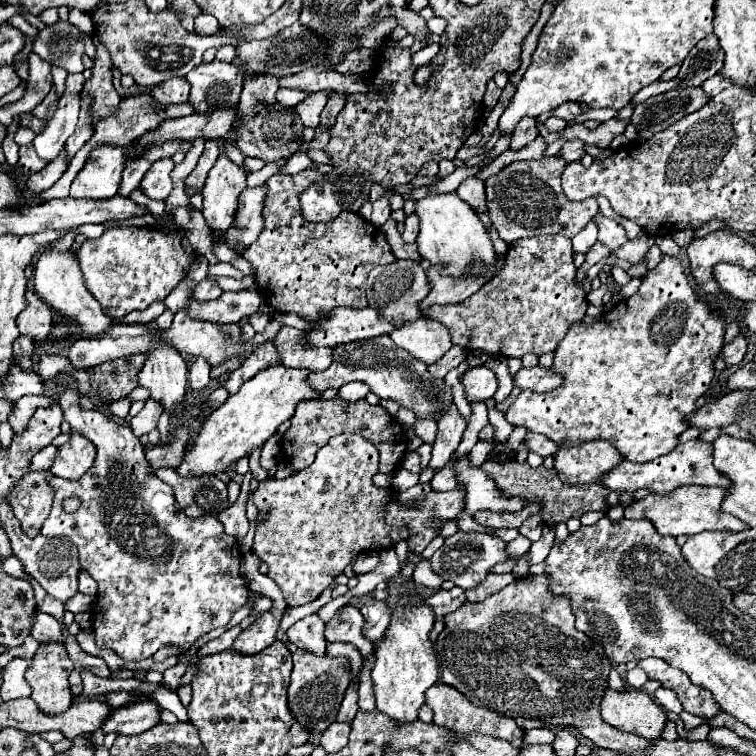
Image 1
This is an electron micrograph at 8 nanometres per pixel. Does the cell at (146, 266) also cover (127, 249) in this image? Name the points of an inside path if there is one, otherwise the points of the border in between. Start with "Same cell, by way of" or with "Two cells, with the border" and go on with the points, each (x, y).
Same cell, by way of (132, 263)

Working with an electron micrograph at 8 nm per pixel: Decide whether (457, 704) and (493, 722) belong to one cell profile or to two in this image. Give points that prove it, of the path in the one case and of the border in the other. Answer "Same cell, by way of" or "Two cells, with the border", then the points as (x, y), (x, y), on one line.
Same cell, by way of (476, 713)

